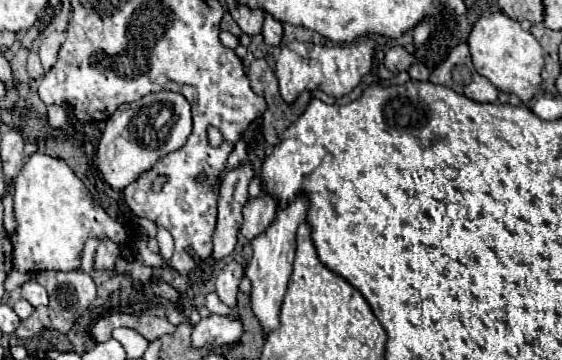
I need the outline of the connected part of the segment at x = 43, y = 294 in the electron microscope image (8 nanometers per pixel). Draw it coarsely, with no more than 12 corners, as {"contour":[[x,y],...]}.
{"contour":[[37,281],[21,285],[33,307],[47,305],[47,291]]}

